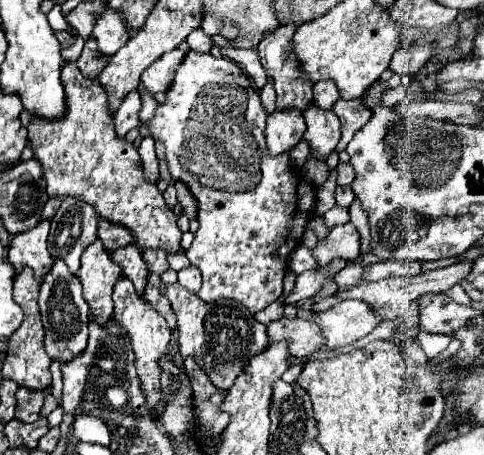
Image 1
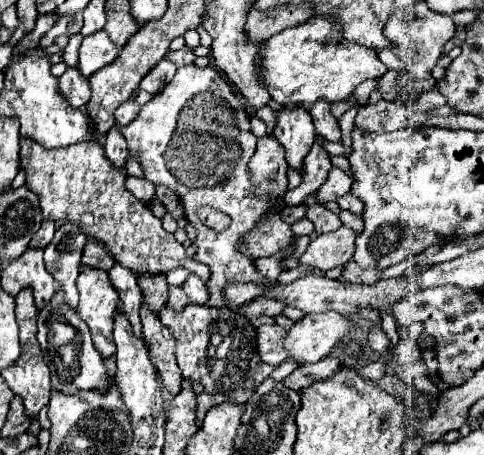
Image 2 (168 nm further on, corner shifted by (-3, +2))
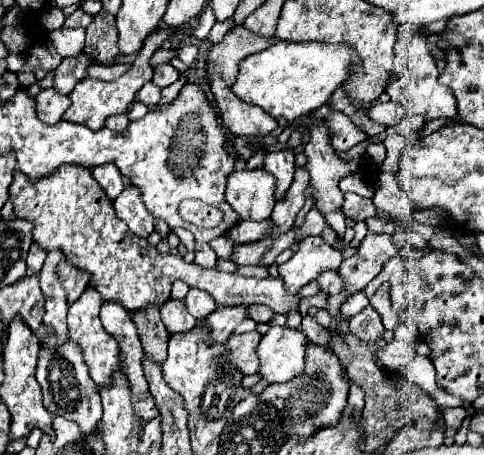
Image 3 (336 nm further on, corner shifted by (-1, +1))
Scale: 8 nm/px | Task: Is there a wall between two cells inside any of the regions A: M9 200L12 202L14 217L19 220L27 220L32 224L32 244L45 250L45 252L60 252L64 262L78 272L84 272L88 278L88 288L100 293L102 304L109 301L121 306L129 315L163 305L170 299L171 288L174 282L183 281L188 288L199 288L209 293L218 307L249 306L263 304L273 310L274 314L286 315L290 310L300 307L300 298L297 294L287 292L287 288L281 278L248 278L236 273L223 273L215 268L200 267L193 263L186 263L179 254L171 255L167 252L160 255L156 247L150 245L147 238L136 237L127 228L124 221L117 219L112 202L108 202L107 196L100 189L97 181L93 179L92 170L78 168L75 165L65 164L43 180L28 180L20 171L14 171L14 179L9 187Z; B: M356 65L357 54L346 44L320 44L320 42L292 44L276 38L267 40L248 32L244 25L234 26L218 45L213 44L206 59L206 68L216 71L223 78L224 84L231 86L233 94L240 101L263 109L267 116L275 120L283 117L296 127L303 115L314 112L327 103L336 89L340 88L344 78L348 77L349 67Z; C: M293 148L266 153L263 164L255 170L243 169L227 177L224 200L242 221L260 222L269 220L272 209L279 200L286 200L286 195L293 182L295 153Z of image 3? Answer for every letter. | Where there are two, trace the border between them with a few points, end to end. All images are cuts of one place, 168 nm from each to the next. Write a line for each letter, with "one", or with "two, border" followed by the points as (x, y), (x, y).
A: one
B: two, border (277, 39), (273, 44), (262, 50), (252, 52), (238, 64), (235, 80), (231, 86)
C: two, border (260, 168), (268, 172), (275, 180), (273, 195), (276, 201)

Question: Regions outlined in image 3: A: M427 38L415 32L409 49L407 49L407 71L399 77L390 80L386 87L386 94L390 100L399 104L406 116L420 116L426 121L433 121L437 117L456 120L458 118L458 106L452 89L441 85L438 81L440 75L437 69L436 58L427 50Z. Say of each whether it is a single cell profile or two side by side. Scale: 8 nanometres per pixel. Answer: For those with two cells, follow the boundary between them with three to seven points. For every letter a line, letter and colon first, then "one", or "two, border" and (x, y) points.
A: one

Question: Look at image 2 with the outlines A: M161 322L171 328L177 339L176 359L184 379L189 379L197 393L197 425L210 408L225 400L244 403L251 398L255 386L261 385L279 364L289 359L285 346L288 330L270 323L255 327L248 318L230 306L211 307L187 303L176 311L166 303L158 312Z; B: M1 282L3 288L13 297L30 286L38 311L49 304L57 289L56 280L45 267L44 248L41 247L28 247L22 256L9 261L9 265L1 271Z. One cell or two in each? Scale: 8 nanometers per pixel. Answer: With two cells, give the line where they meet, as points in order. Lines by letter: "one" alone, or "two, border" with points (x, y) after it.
A: two, border (257, 327), (256, 350), (259, 357), (262, 361), (276, 366)
B: one

